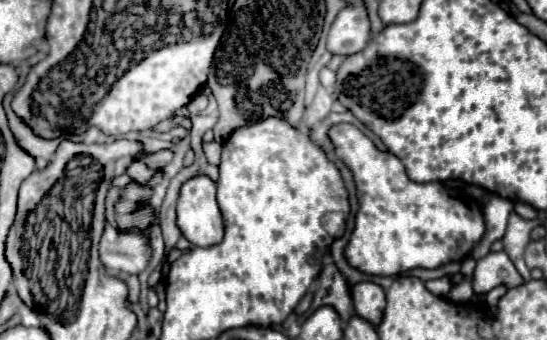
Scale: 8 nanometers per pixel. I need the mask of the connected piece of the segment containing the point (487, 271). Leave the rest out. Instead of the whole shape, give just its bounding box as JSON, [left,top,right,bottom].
[473,252,525,300]

